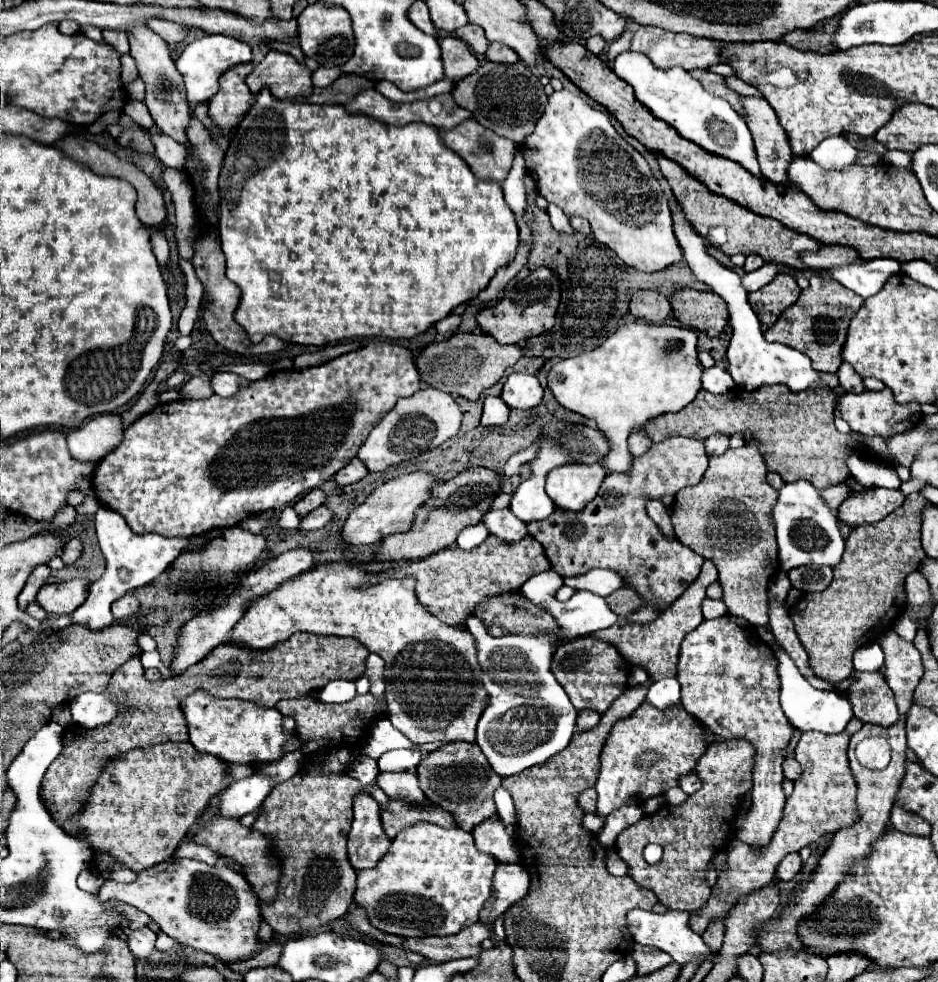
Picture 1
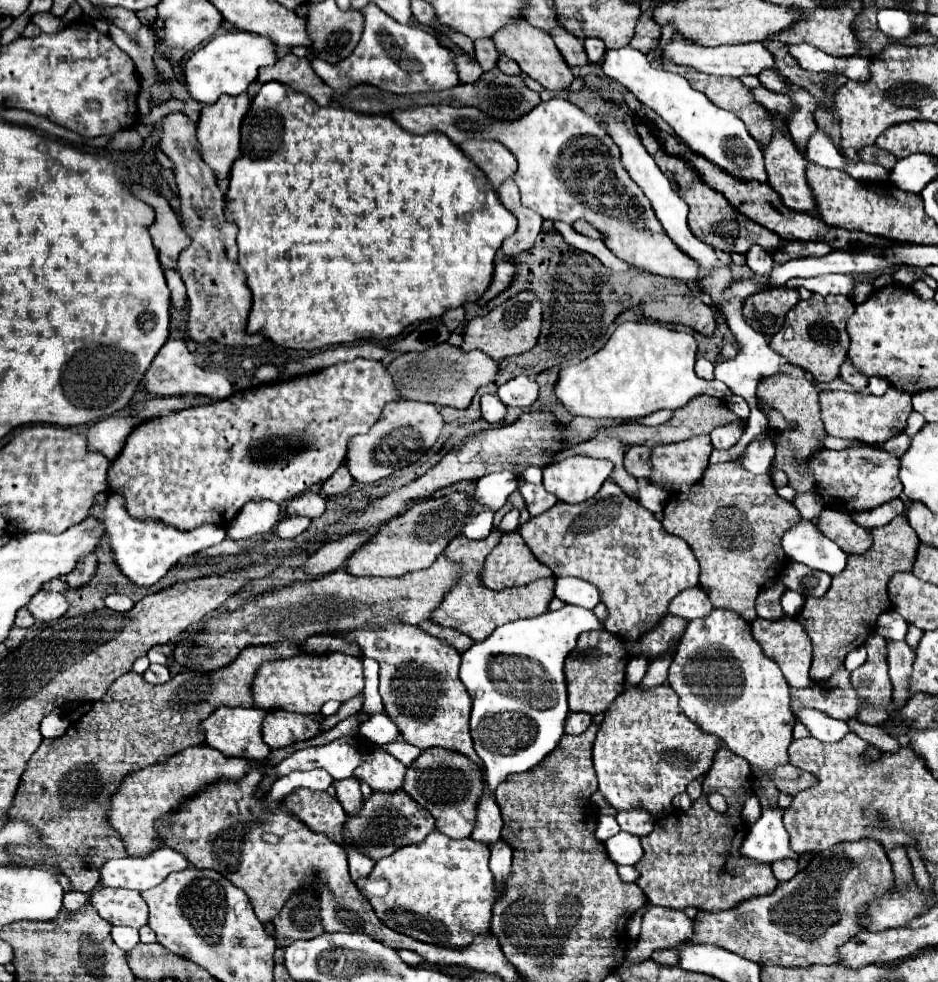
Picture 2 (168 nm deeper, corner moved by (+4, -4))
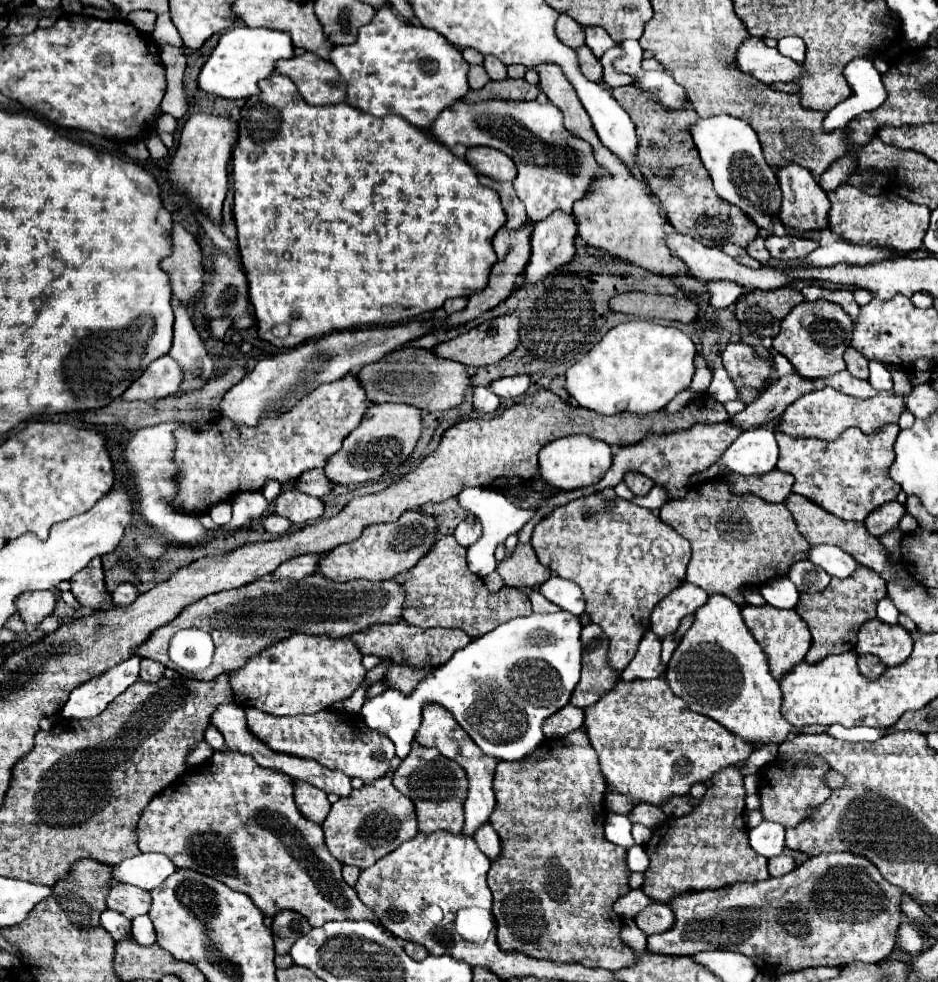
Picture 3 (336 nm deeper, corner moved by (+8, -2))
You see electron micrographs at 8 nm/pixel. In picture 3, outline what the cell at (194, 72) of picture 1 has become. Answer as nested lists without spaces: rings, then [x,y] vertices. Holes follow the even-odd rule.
[[[236,27],[228,33],[220,35],[218,45],[212,49],[210,57],[202,65],[198,73],[198,89],[224,99],[240,99],[252,97],[260,93],[258,81],[268,77],[278,59],[288,59],[294,55],[294,47],[290,35],[284,31],[274,29],[250,29],[250,27]]]

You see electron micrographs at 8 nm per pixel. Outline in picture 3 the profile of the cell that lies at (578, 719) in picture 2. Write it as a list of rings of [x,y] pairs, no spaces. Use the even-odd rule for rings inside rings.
[[[566,705],[564,709],[560,709],[552,717],[548,717],[548,721],[544,721],[542,727],[544,727],[546,737],[556,739],[556,737],[564,737],[564,735],[580,729],[582,725],[584,725],[584,711],[574,705]]]

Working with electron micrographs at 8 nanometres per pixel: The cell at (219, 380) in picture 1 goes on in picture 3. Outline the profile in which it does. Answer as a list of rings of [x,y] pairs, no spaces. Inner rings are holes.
[[[158,357],[148,369],[124,391],[124,401],[154,401],[168,395],[176,395],[184,383],[184,371],[180,363],[170,357]]]

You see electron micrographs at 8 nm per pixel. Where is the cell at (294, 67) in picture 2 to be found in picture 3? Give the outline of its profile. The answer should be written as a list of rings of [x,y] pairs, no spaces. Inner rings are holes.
[[[312,53],[278,61],[274,73],[290,77],[296,83],[300,95],[310,105],[330,105],[344,101],[344,81],[336,73],[334,65]]]

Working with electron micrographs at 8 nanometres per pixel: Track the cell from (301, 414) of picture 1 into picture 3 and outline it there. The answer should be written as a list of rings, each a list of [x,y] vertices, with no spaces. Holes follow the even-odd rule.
[[[350,373],[340,381],[318,385],[296,407],[278,417],[264,417],[256,427],[238,427],[226,417],[216,417],[202,429],[176,429],[174,461],[178,465],[178,491],[172,501],[174,507],[188,515],[200,515],[222,501],[230,503],[242,491],[260,491],[268,481],[292,485],[300,473],[322,467],[340,451],[342,441],[360,425],[370,405],[372,401],[368,401],[358,375]]]

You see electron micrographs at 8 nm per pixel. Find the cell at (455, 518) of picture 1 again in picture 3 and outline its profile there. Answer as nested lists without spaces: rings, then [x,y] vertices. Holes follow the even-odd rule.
[[[416,509],[402,513],[402,517],[394,523],[378,523],[366,527],[364,533],[350,543],[344,543],[332,551],[328,551],[320,559],[318,571],[332,581],[352,581],[352,579],[370,579],[384,581],[396,577],[408,569],[412,569],[436,543],[438,529],[436,517],[428,517]]]

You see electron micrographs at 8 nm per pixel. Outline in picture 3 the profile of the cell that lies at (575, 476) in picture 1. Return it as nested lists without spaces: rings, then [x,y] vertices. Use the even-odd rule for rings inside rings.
[[[570,435],[570,437],[562,437],[562,439],[556,439],[556,441],[548,443],[538,453],[538,459],[540,459],[542,479],[548,485],[556,487],[558,491],[574,491],[574,489],[596,485],[596,481],[600,481],[612,465],[610,447],[602,441],[596,441],[596,439],[586,437],[586,435],[580,435],[580,437]]]

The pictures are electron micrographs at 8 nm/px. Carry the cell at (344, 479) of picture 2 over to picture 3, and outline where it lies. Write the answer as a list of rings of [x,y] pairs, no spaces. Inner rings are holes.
[[[312,469],[300,475],[300,481],[296,481],[296,489],[300,489],[302,493],[314,495],[314,497],[324,497],[332,491],[334,483],[326,477],[324,469]]]

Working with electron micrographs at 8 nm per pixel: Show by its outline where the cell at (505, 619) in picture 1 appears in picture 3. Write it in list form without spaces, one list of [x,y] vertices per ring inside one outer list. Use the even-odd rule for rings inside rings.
[[[444,535],[434,543],[432,551],[428,551],[428,555],[422,557],[404,575],[404,587],[406,587],[406,603],[402,619],[408,625],[416,625],[422,629],[428,627],[462,629],[472,639],[476,639],[512,617],[522,617],[532,613],[528,593],[524,593],[522,589],[504,587],[500,591],[488,591],[484,581],[468,569],[466,547],[458,545],[454,535]]]

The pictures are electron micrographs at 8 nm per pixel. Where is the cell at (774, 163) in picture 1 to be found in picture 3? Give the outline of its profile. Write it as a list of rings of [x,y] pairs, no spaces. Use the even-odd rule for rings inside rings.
[[[788,163],[788,165],[782,165],[782,169],[776,169],[776,177],[778,177],[778,185],[782,189],[780,219],[782,219],[784,227],[790,229],[792,235],[824,229],[828,225],[826,217],[828,217],[830,201],[828,201],[826,193],[822,191],[822,187],[818,187],[812,173],[808,169],[804,169],[804,167],[800,167],[800,165]]]

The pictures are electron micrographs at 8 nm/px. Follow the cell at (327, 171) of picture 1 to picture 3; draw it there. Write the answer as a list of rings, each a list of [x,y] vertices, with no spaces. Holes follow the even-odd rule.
[[[272,73],[270,77],[266,77],[264,81],[260,81],[260,93],[254,95],[254,97],[250,97],[250,99],[246,99],[246,105],[240,111],[238,133],[240,133],[240,137],[238,137],[238,143],[236,143],[234,153],[232,153],[232,189],[234,189],[234,207],[232,207],[232,213],[234,213],[234,221],[236,221],[236,229],[238,229],[238,249],[240,249],[240,257],[242,257],[242,267],[246,271],[248,285],[250,285],[250,303],[252,303],[252,309],[254,309],[254,317],[258,321],[258,335],[262,339],[270,341],[276,347],[298,347],[298,345],[302,345],[308,339],[324,337],[328,333],[338,333],[338,331],[346,331],[346,329],[356,329],[360,325],[396,325],[396,323],[406,321],[410,317],[418,317],[422,313],[430,313],[430,311],[440,309],[446,299],[472,297],[472,293],[480,293],[480,289],[486,289],[488,277],[490,277],[490,271],[492,271],[492,265],[496,263],[496,253],[492,249],[492,237],[496,235],[498,229],[504,227],[506,213],[504,213],[504,209],[500,205],[498,193],[492,191],[492,189],[488,189],[488,187],[482,187],[478,183],[476,171],[464,159],[458,159],[448,147],[444,147],[442,143],[438,143],[436,139],[432,139],[430,135],[426,135],[422,129],[410,125],[408,121],[404,121],[398,115],[372,117],[372,115],[368,115],[364,111],[358,111],[356,107],[350,107],[348,103],[336,103],[336,105],[328,105],[328,107],[326,105],[312,107],[312,105],[308,105],[302,99],[302,95],[298,93],[298,89],[292,83],[292,79],[288,79],[284,75]]]

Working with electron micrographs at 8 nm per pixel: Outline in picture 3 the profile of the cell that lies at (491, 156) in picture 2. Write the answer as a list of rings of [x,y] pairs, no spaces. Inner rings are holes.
[[[472,147],[466,153],[466,161],[482,175],[496,181],[514,181],[516,165],[514,161],[492,147]]]

